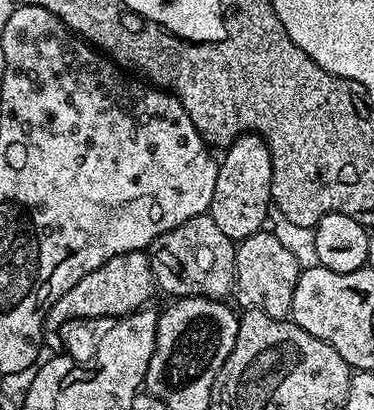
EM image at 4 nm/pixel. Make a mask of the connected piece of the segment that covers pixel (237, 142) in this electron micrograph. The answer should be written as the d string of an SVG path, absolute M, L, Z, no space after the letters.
M242 134L235 138L223 151L224 159L218 162L218 180L214 184L212 209L210 216L222 232L233 240L248 238L251 234L261 233L263 221L270 217L270 203L272 200L272 154L268 150L264 139L258 134Z

